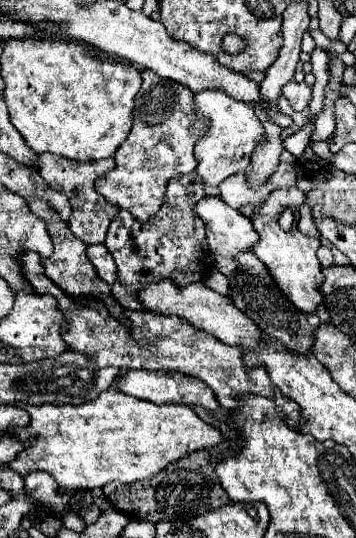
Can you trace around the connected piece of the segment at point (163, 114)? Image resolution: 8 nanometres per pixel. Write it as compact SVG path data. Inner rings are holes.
M143 70L143 86L135 98L133 116L135 120L129 136L115 152L117 166L107 172L107 176L99 178L95 188L109 202L129 210L139 222L143 222L161 208L167 182L197 168L193 146L207 132L207 122L195 118L193 92L187 86L159 78L151 70Z

